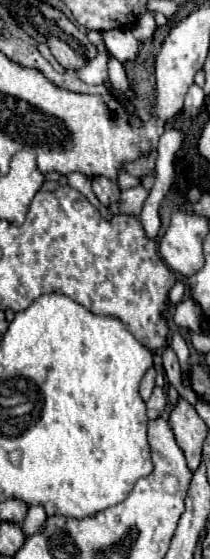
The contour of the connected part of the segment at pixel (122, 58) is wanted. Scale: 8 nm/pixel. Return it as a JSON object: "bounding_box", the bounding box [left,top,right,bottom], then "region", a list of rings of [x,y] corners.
{"bounding_box":[102,30,140,62],"region":[[[108,30],[102,34],[108,52],[118,60],[118,62],[128,62],[138,56],[140,42],[132,36],[130,30]]]}

